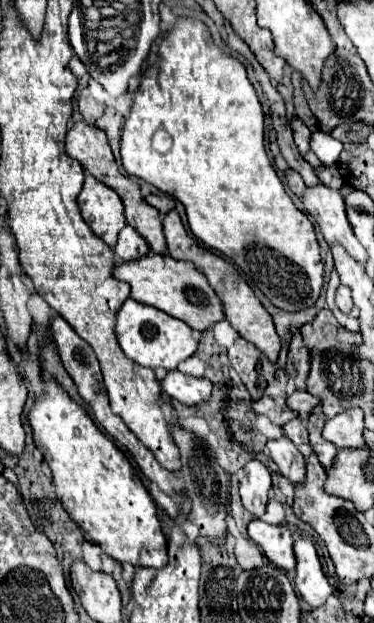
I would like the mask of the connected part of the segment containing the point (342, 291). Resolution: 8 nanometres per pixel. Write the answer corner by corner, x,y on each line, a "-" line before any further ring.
344,285
338,287
338,291
336,291
336,305
338,305
338,309
342,313
350,313
350,309
354,307
354,303
352,303
352,295
350,295
348,287
344,287

